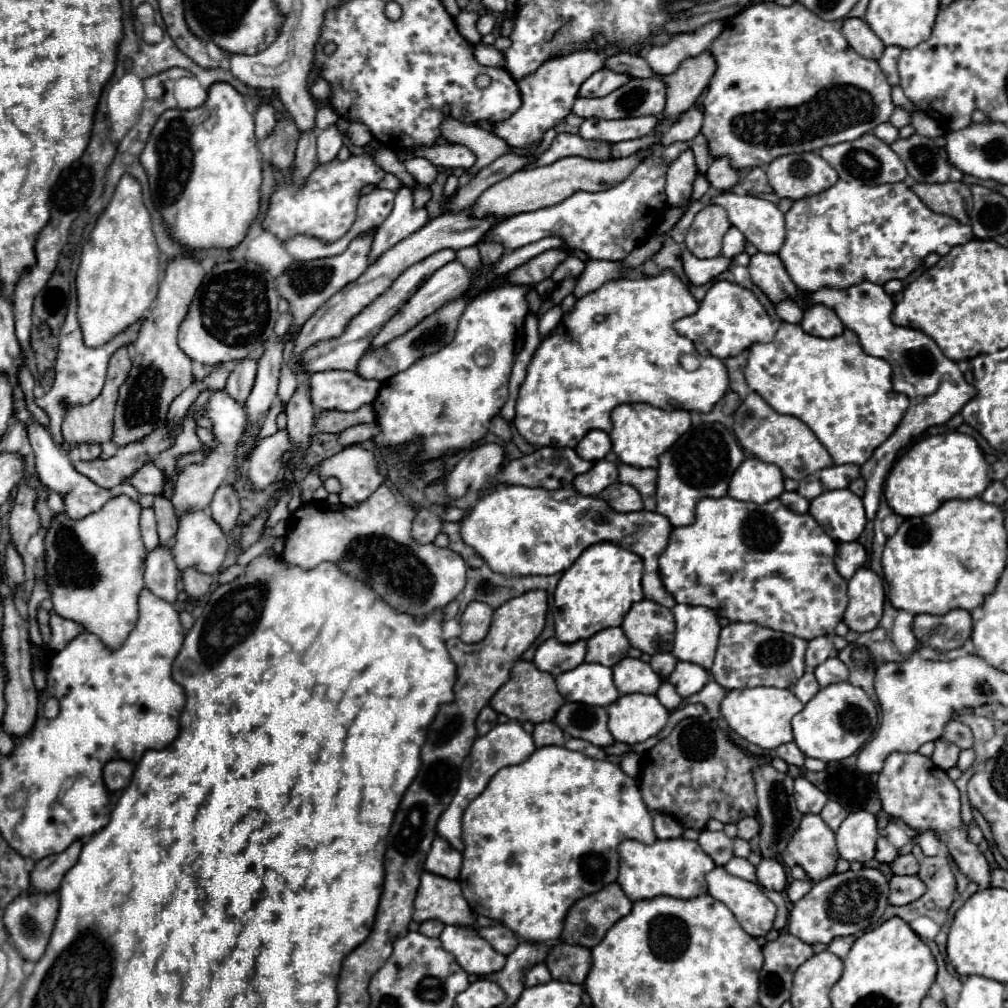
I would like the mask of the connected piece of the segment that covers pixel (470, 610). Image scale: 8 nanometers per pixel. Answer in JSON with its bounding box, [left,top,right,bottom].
[461,601,493,643]

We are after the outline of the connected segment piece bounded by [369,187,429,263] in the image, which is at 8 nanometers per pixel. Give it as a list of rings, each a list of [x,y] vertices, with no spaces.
[[[401,187],[397,191],[395,207],[391,215],[375,229],[375,239],[369,251],[369,263],[375,263],[385,251],[389,251],[393,245],[403,241],[405,237],[413,235],[427,223],[429,223],[427,209],[415,209],[413,191],[407,187]]]

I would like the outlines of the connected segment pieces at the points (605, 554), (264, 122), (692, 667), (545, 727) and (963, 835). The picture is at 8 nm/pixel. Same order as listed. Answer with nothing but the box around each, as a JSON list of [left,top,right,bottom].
[[553,543,643,643],[255,103,277,139],[667,661,709,699],[533,721,565,747],[877,753,989,887]]

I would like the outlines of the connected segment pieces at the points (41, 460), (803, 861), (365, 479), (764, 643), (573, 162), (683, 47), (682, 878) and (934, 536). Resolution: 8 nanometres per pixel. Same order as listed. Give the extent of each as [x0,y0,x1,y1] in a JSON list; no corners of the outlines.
[[15,409,139,519],[783,815,837,881],[321,445,383,505],[711,623,807,689],[473,147,651,219],[647,21,725,75],[617,837,715,903],[883,497,1007,615]]

